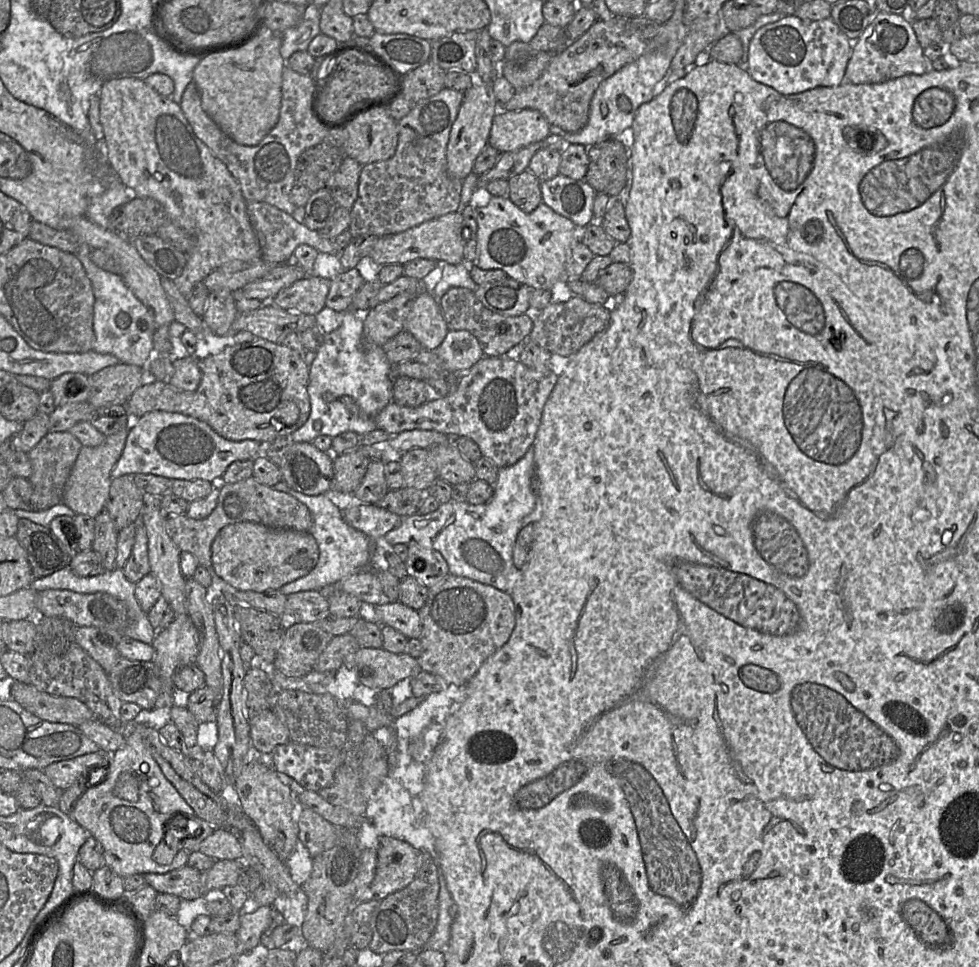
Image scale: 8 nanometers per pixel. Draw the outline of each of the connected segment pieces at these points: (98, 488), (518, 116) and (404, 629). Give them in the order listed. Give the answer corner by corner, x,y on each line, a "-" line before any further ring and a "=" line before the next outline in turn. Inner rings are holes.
125,428
105,436
104,442
98,446
82,446
65,484
62,501
76,514
95,518
104,510
112,480
111,471
123,452
129,430
=
499,110
495,115
488,144
500,153
515,151
546,139
550,124
537,110
=
388,602
386,604
369,606
368,609
363,609
362,606
361,616
365,620
374,621
381,626
391,626
408,639
419,639
422,632
418,611
401,602

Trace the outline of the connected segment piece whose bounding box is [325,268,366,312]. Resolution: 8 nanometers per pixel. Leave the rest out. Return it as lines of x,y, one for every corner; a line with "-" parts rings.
356,268
338,275
331,282
326,306
338,312
349,310
353,296
365,282

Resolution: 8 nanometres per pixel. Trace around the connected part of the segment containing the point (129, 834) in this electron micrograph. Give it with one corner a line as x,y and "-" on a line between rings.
130,728
126,733
125,745
110,755
108,768
96,768
92,772
96,778
97,776
99,779
104,777
104,781
98,786
88,787
75,802
70,815
101,844
105,866
125,878
134,874
165,874
187,865
188,857
192,852
186,849
177,852
170,864
160,865
152,858
155,848
164,839
166,823
171,821
175,814
197,815
164,776
159,765
145,747
139,732
134,732

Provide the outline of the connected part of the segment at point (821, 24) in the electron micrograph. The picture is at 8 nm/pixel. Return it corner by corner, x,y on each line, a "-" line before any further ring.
796,15
758,29
749,43
747,71
751,77
785,95
815,87
834,87
846,81
846,68
853,53
853,42
831,17
810,21

